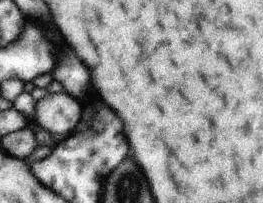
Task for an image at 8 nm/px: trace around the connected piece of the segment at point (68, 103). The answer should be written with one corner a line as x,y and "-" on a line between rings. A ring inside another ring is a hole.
68,93
48,94
36,107
36,127
42,125
52,135
62,135
64,138
76,131
84,113

